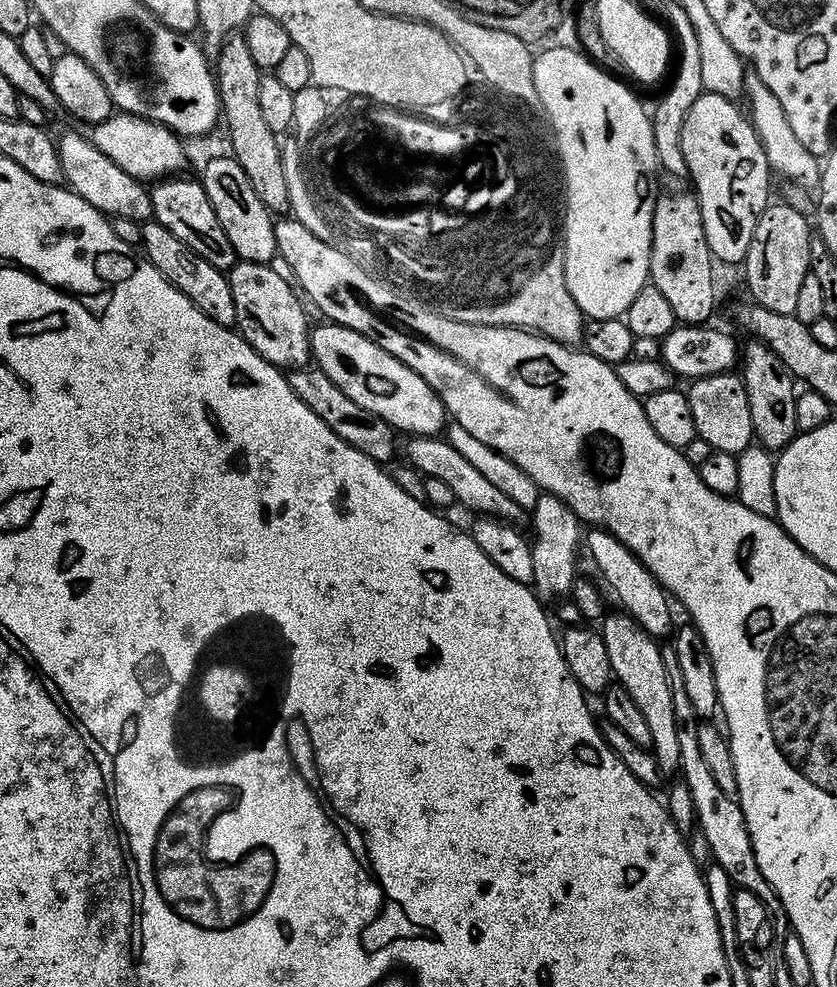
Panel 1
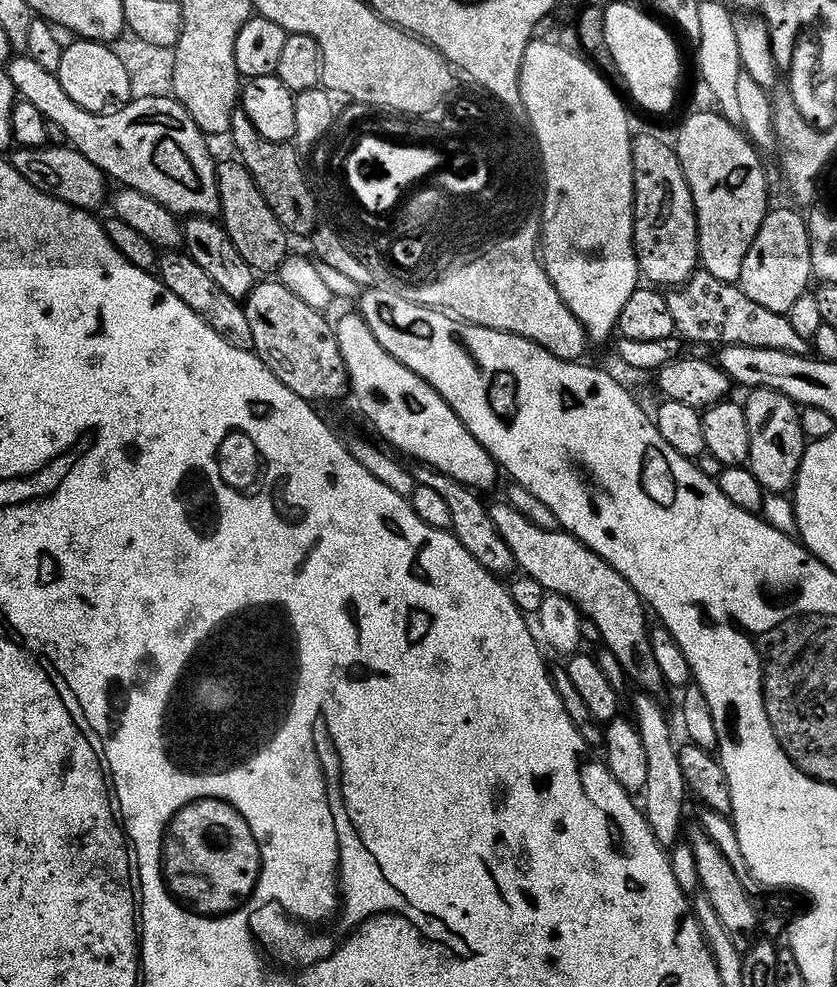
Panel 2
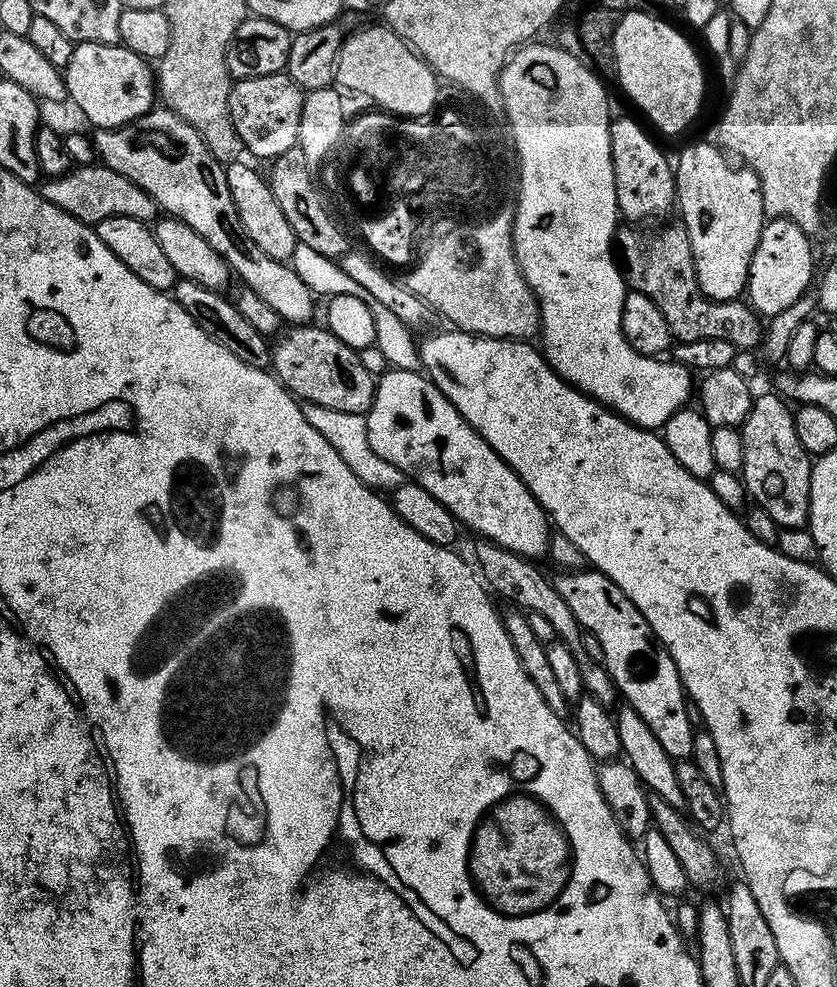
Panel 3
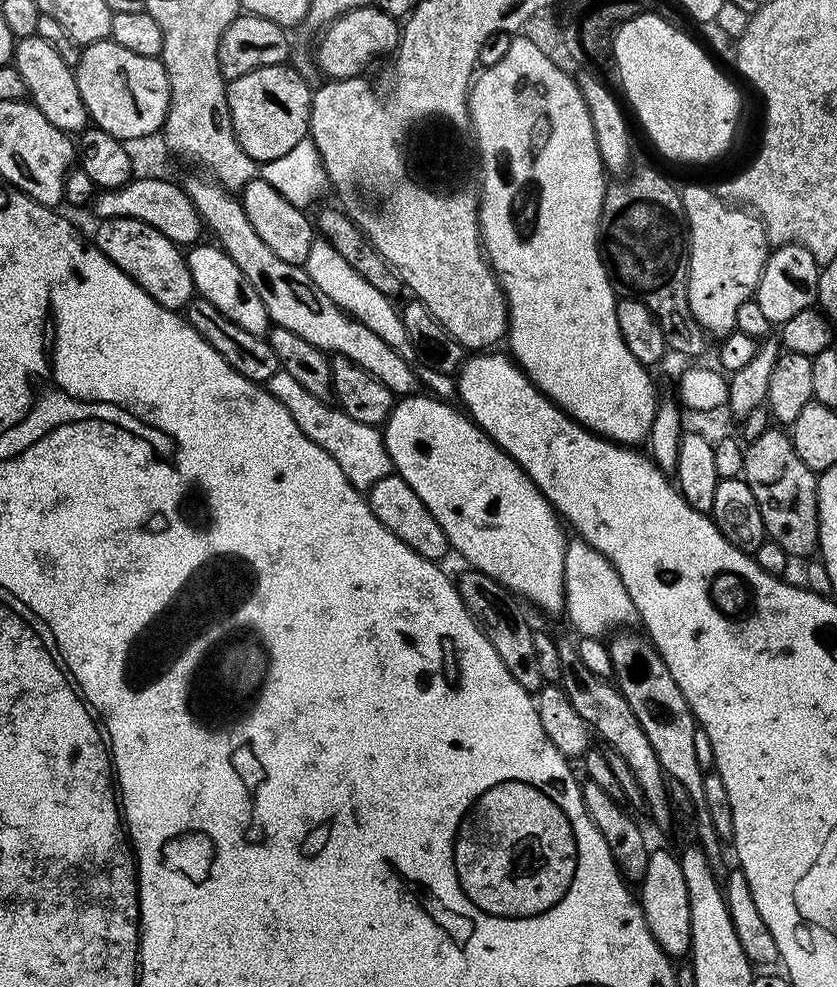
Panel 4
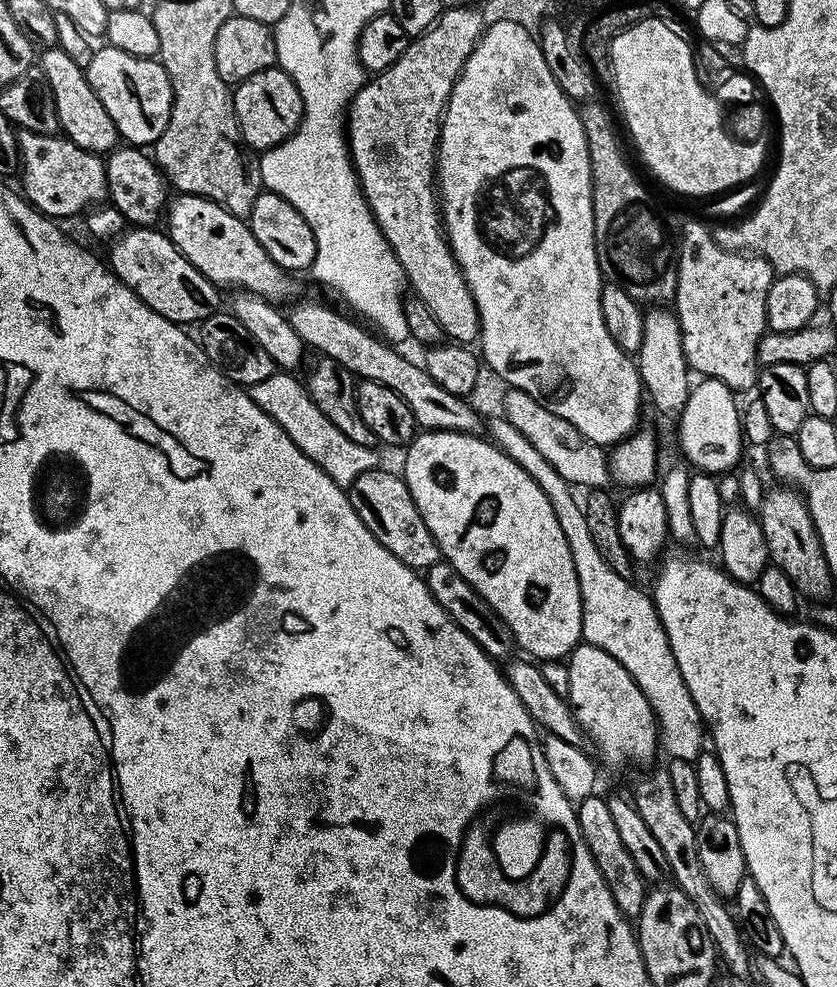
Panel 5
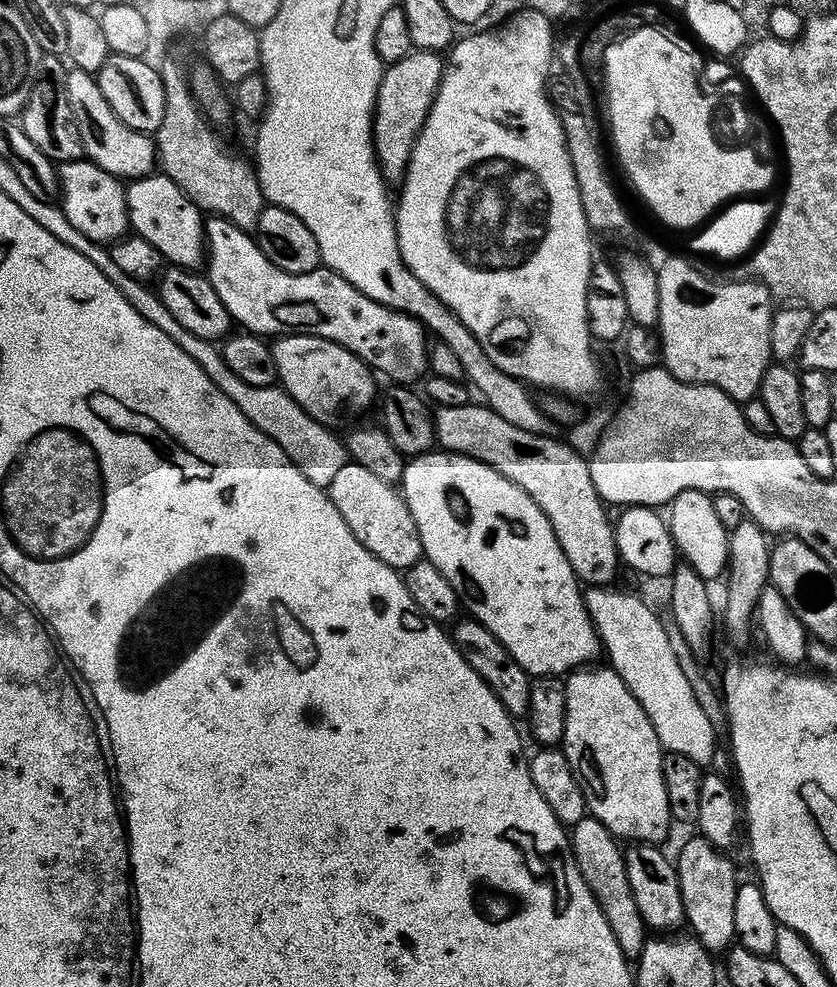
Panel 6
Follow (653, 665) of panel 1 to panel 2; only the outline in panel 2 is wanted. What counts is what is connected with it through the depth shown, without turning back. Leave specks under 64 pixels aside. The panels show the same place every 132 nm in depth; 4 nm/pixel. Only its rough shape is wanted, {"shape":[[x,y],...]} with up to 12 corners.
{"shape":[[637,691],[646,749],[642,811],[665,849],[681,839],[686,789],[664,708]]}

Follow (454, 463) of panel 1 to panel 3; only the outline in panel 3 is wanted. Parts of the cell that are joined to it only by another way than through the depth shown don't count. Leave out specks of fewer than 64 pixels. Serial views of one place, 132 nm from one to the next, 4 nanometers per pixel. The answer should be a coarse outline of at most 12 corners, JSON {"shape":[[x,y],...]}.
{"shape":[[595,570],[555,577],[623,703],[674,761],[696,732],[678,666]]}

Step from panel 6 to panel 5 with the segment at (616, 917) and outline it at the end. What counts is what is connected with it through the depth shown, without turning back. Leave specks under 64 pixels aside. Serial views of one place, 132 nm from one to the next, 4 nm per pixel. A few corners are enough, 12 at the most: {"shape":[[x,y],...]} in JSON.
{"shape":[[607,799],[579,801],[582,838],[622,915],[650,888],[614,827]]}

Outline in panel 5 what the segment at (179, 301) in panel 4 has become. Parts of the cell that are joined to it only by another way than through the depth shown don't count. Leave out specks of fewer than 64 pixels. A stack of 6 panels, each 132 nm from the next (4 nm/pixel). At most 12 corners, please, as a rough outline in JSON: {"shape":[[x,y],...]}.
{"shape":[[132,226],[106,263],[181,326],[221,311],[221,289],[167,231]]}

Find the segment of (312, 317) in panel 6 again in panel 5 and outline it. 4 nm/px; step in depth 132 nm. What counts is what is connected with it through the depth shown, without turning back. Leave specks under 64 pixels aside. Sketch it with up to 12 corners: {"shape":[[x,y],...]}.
{"shape":[[177,195],[166,231],[212,284],[281,302],[293,277],[247,219]]}

